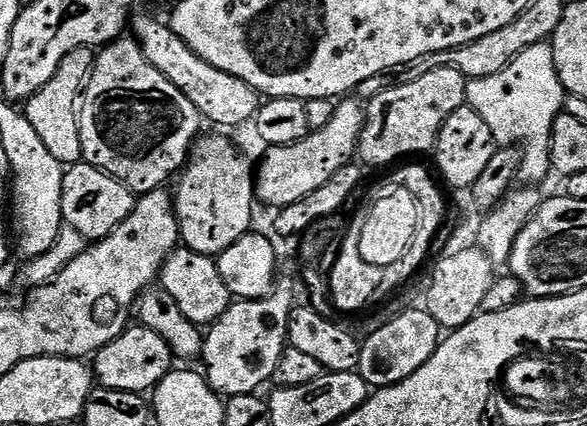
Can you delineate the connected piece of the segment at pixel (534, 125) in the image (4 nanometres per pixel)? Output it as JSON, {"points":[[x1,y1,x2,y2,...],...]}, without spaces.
{"points":[[549,42,537,43,528,49,524,49,524,53,520,53,512,62,504,69,500,69,500,73,496,73,492,77,480,77,479,79,469,80,466,84,466,103,472,108,476,109,476,113,480,113,480,117,484,117,484,121,488,121,488,129,492,129,495,140,502,145,527,145,526,143,535,143,535,147,526,147,522,153,522,170,520,172,520,179,526,185,538,185,538,182,545,177,546,174,551,174,552,168,550,166,550,134,554,128,555,121,558,120,559,115,563,114,568,98,568,92,563,89,560,77,556,73,556,61,554,60,554,49]]}

